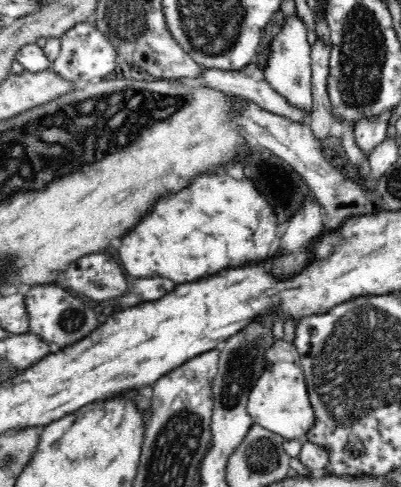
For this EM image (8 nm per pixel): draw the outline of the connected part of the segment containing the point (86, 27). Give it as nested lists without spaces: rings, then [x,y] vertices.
[[[91,18],[76,24],[71,30],[67,30],[65,34],[62,34],[59,39],[60,53],[51,64],[51,67],[55,69],[55,72],[63,75],[63,78],[67,78],[68,81],[75,83],[79,88],[83,88],[88,82],[95,83],[103,80],[109,72],[115,70],[117,58],[120,58],[117,47],[97,27],[97,21],[94,19]]]

